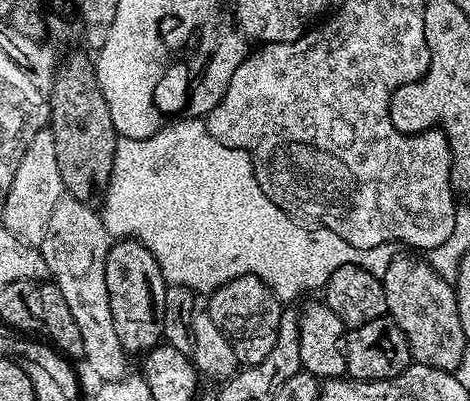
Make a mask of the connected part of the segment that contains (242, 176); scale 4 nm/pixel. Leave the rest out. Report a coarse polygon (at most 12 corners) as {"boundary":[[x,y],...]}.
{"boundary":[[202,119],[116,139],[108,237],[168,285],[256,276],[280,302],[389,244],[282,212]]}

